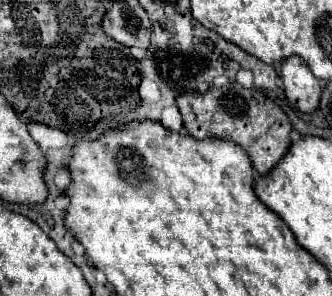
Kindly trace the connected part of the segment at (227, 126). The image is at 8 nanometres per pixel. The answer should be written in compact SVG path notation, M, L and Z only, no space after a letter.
M231 82L223 88L209 88L203 94L193 92L177 96L177 108L181 112L183 126L191 136L199 140L209 136L235 138L235 142L247 152L253 168L259 174L267 174L287 152L291 142L291 122L287 114L275 102L271 102L261 90L247 90L237 82Z

